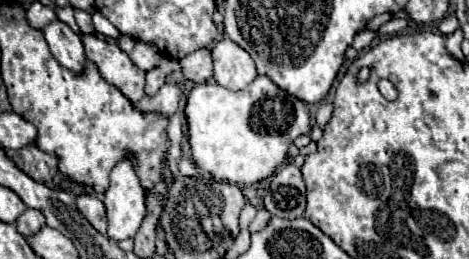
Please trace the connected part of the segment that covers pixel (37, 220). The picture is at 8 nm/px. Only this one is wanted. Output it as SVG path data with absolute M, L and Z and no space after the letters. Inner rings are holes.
M28 208L26 212L22 212L18 218L16 218L16 228L22 236L28 236L36 230L40 230L44 226L44 214L40 210L32 210Z

